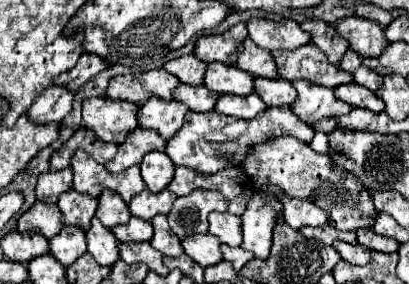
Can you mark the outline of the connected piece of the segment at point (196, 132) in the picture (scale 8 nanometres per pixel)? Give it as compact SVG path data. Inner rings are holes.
M269 107L249 121L227 117L217 111L209 111L209 113L189 111L185 115L183 127L177 131L173 139L167 141L165 153L171 157L175 165L181 165L199 173L217 173L219 169L225 169L225 167L241 167L241 161L247 155L249 145L255 145L259 141L269 141L281 135L291 135L303 143L309 143L315 131L311 125L305 125L297 115L293 115L289 107ZM211 145L223 145L227 155L211 155Z

